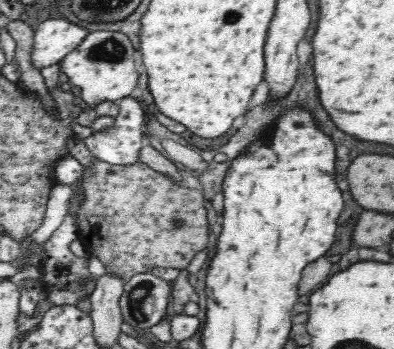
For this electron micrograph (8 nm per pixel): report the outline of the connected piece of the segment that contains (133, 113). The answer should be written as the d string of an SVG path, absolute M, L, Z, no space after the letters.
M124 97L113 125L101 132L92 131L84 139L85 144L97 160L113 165L135 164L140 160L138 154L146 142L142 132L143 117L137 99Z

